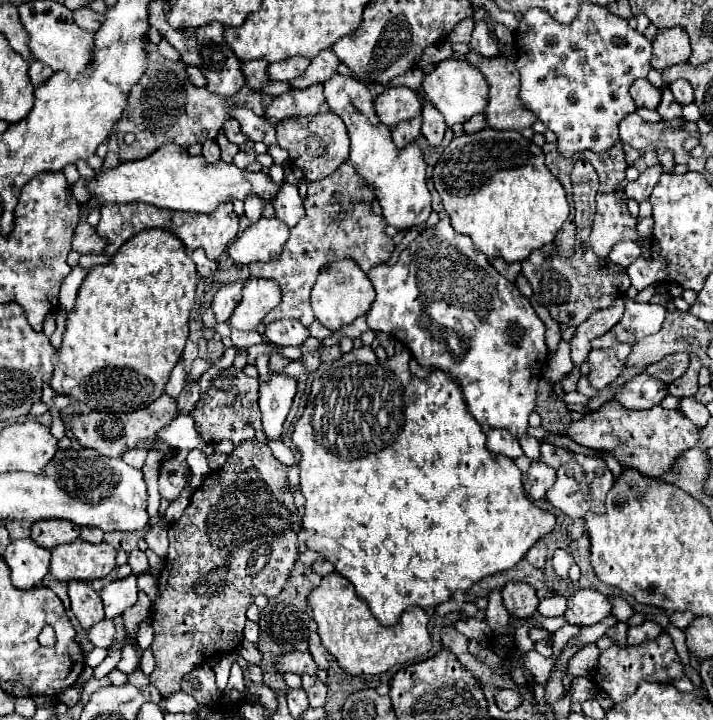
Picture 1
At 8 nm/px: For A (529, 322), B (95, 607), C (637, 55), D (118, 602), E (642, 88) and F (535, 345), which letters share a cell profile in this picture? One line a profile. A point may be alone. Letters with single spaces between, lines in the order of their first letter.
A F
B
C
D
E

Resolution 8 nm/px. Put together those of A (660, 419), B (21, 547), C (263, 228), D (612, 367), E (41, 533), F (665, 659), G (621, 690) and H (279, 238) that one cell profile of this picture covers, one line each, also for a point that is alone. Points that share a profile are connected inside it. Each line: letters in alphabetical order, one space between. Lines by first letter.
A
B
C H
D
E
F G

